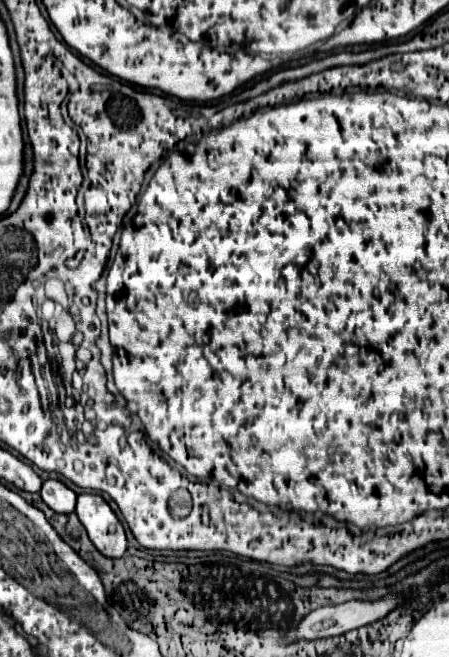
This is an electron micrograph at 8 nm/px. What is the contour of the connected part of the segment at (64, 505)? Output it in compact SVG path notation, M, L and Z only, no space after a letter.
M54 478L46 480L46 482L42 484L40 494L42 494L42 500L44 500L54 512L70 514L70 512L74 510L74 506L76 506L76 496L74 496L74 492L72 492L64 482L60 482L60 480L54 480Z

